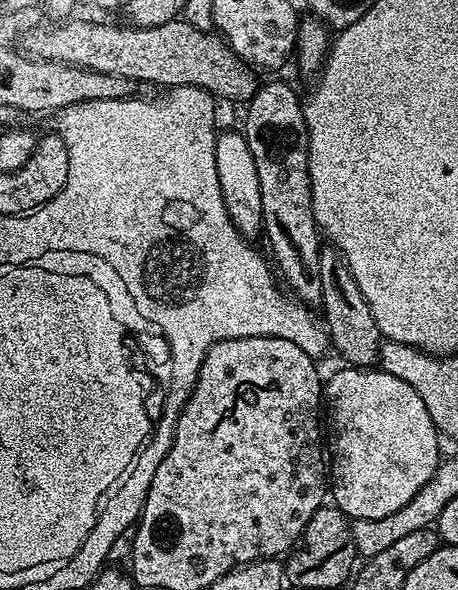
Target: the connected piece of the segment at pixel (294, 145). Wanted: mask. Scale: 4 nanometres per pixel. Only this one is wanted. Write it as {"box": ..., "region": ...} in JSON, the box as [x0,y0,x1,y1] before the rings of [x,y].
{"box":[242,82,322,304],"region":[[[268,82],[265,86],[263,83],[251,102],[247,103],[246,110],[248,115],[244,118],[242,133],[249,142],[250,153],[254,156],[255,167],[258,168],[264,217],[262,234],[263,237],[268,237],[268,246],[272,249],[271,261],[283,285],[285,287],[288,285],[292,289],[289,291],[295,297],[305,304],[319,304],[322,300],[322,276],[318,268],[318,260],[322,235],[320,227],[316,225],[312,207],[312,181],[308,175],[308,125],[304,119],[302,98],[299,98],[284,82]]]}

